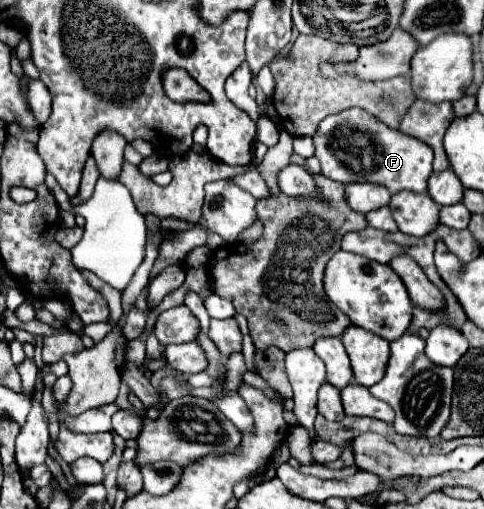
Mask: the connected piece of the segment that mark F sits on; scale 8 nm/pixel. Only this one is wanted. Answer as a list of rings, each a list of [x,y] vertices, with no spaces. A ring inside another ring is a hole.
[[[347,108],[345,112],[323,118],[317,132],[313,134],[313,144],[315,158],[319,158],[321,162],[321,174],[341,184],[381,184],[391,194],[397,194],[401,190],[425,192],[427,178],[433,172],[433,150],[427,144],[385,126],[363,108]]]

